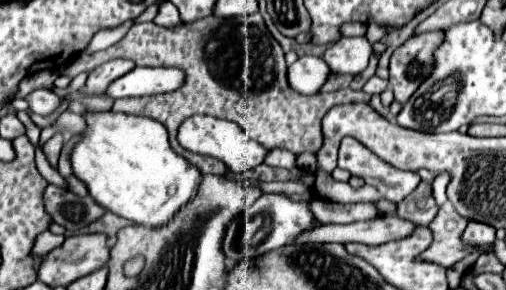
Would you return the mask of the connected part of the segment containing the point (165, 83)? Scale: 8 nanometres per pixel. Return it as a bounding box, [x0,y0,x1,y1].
[106,67,186,97]

